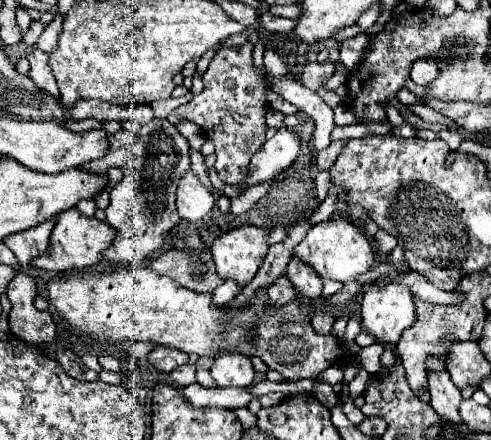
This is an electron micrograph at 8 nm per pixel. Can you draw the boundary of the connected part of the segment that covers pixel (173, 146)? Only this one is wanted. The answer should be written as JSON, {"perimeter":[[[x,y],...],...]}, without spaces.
{"perimeter":[[[152,118],[134,136],[132,156],[122,166],[122,182],[110,190],[106,222],[118,230],[112,248],[104,252],[104,260],[112,264],[142,264],[162,248],[166,234],[180,222],[176,212],[176,188],[184,172],[190,170],[190,144],[168,122]]]}

